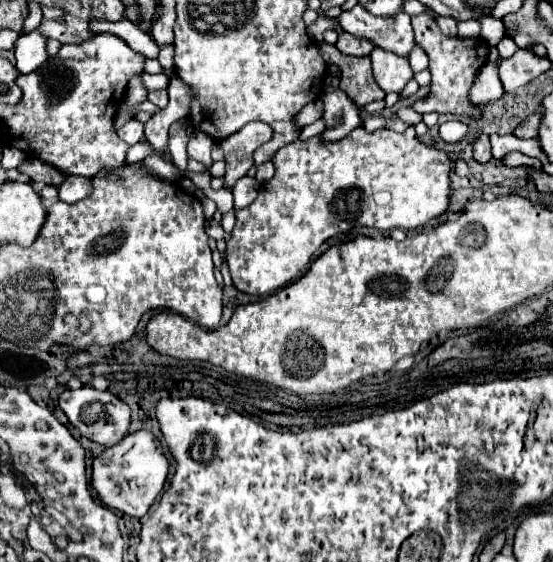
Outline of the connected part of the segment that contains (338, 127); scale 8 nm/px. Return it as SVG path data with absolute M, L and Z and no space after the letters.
M326 87L322 93L322 101L326 119L326 131L322 133L324 139L338 141L362 125L360 107L340 89Z

